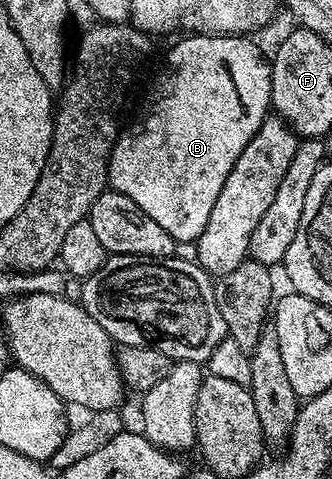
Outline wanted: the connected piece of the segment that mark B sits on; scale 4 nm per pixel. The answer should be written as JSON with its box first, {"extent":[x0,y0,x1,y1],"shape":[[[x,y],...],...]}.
{"extent":[108,33,273,244],"shape":[[[193,33],[190,39],[181,39],[169,51],[169,56],[165,59],[165,76],[161,79],[161,84],[157,87],[157,92],[153,95],[153,100],[149,103],[149,108],[145,111],[142,119],[137,119],[129,128],[122,130],[117,136],[117,143],[113,147],[113,152],[109,158],[109,181],[108,186],[112,190],[123,193],[147,213],[147,217],[152,217],[162,229],[167,229],[171,233],[174,244],[189,243],[196,244],[199,233],[203,233],[203,228],[207,225],[207,217],[211,217],[211,208],[215,205],[215,197],[219,197],[219,189],[223,189],[223,181],[227,181],[227,173],[239,161],[239,153],[247,149],[247,141],[255,137],[259,125],[270,114],[273,98],[271,97],[271,77],[273,68],[270,60],[261,56],[261,51],[252,43],[252,38],[240,35],[223,35],[220,33]]]}

